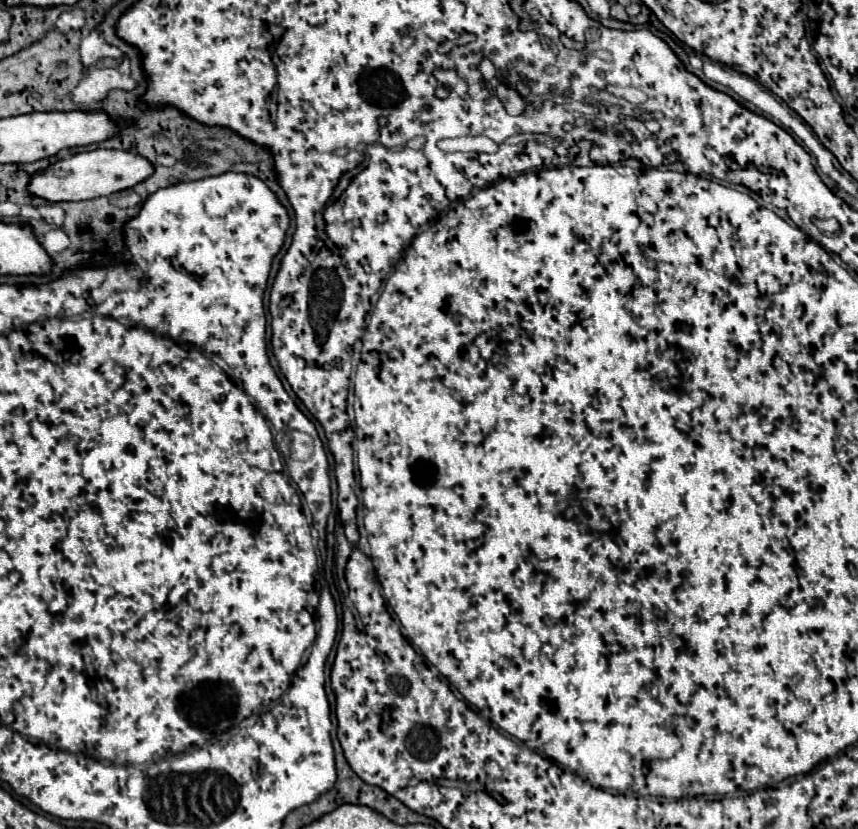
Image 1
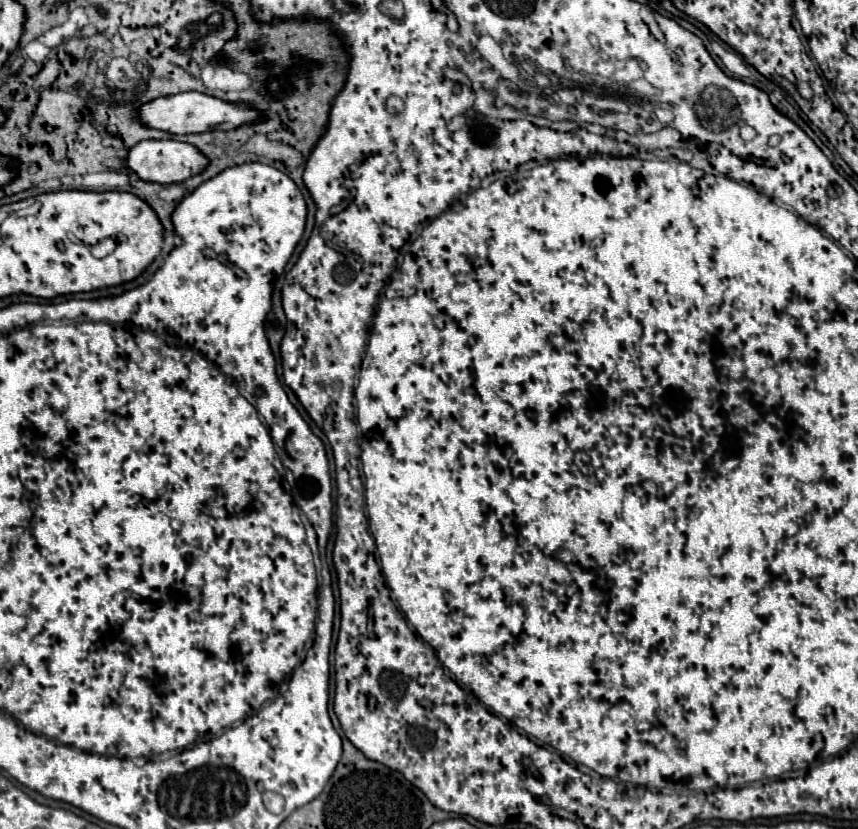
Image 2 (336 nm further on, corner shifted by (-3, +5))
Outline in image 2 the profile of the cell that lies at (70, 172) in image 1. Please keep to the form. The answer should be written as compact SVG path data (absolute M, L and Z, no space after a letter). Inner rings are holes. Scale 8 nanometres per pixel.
M142 140L128 150L124 158L124 166L130 168L140 180L144 182L158 182L158 184L174 184L184 182L190 176L196 176L206 166L206 158L192 146L176 140Z

